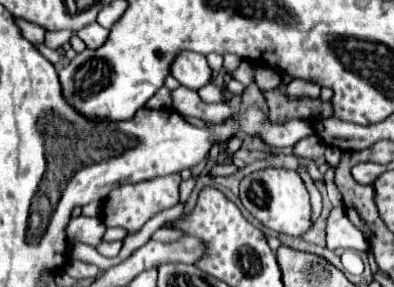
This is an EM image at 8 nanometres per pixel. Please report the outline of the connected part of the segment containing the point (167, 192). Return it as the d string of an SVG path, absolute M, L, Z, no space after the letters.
M166 175L166 177L154 177L142 183L134 185L120 185L112 189L106 199L102 201L100 207L100 219L104 221L106 227L122 227L128 231L128 235L136 233L142 229L142 225L160 213L162 209L170 209L178 203L178 185L180 185L180 175Z

